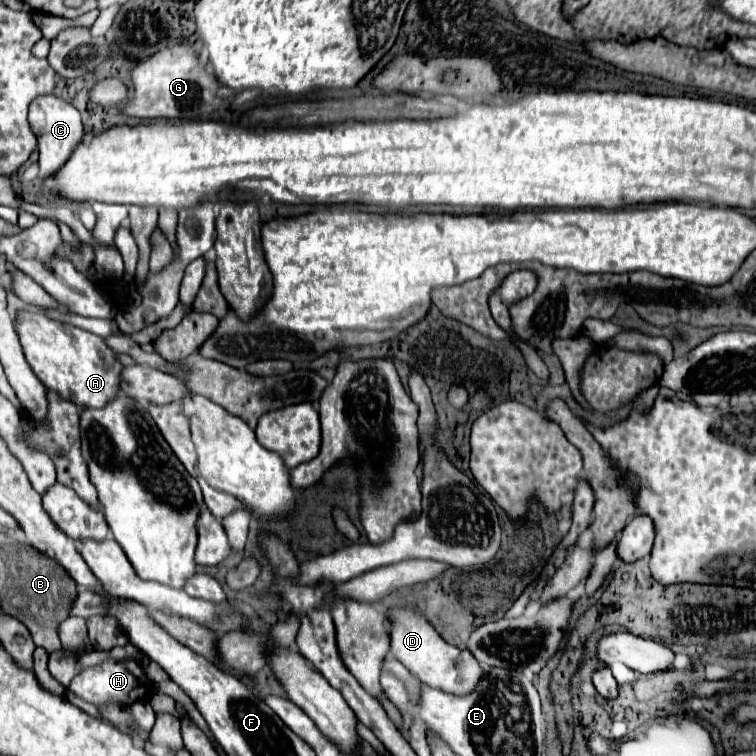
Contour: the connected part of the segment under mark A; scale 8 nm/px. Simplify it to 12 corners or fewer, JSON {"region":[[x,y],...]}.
{"region":[[41,313],[15,327],[33,373],[81,409],[121,393],[103,337]]}

